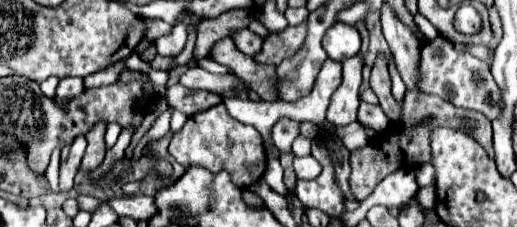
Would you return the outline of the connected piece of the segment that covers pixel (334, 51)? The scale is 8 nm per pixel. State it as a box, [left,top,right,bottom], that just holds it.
[323,22,361,62]

